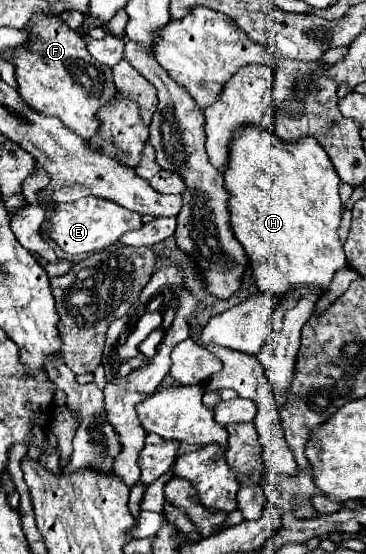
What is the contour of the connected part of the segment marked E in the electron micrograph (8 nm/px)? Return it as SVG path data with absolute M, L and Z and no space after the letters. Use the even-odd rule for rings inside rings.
M84 197L74 203L56 203L52 207L48 235L54 239L68 255L82 255L98 249L106 249L116 245L126 231L134 231L142 227L142 215L130 209L116 205L104 197Z

